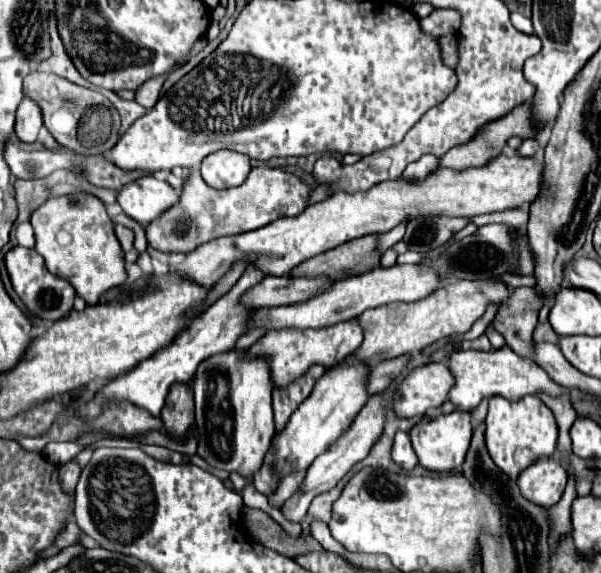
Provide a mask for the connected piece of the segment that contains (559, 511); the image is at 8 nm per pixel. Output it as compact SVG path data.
M568 478L568 486L564 490L564 496L558 504L554 504L552 508L548 508L550 520L552 520L552 532L548 542L552 544L556 540L556 536L568 534L570 532L570 504L576 498L576 490L574 490L574 480Z

